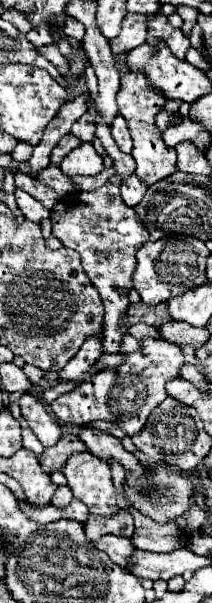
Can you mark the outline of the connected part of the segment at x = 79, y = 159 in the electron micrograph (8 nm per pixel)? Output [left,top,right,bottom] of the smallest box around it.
[60,142,104,176]

